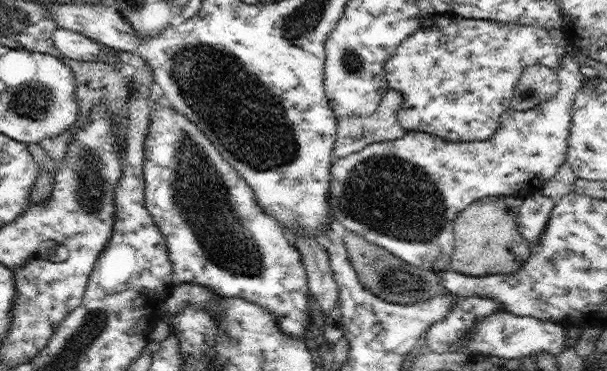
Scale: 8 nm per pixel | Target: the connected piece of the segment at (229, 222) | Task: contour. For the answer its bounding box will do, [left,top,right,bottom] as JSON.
[144,102,311,338]

